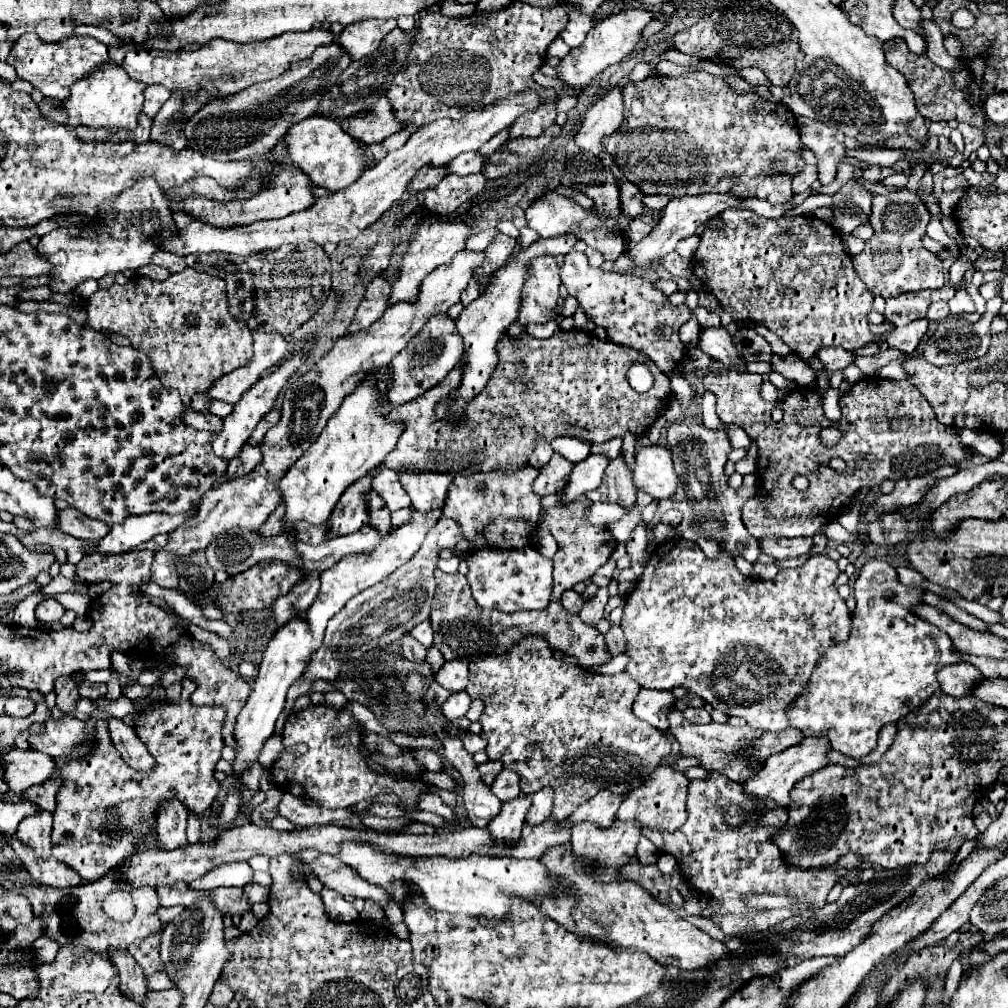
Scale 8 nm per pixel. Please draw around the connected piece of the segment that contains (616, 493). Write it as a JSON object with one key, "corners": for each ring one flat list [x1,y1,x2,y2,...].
{"corners":[[620,453,606,469,604,479,596,491,586,495,590,501,612,501,622,507,632,507,636,501,636,489,632,485,632,471]]}

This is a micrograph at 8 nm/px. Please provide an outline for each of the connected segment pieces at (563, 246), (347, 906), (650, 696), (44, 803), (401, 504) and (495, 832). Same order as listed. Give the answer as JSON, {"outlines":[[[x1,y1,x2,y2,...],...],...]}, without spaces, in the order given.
{"outlines":[[[558,235,556,239,538,239,530,247,520,249,516,255,512,255,508,259,508,263,504,267,494,271,494,275,486,287,486,293,482,297,478,297,476,301,472,301,468,307,464,307,464,311,456,319,456,329,464,339,464,359,460,363,462,365,462,379,460,379,460,387,456,391,452,391,452,395,444,403,436,405,436,417,438,419,452,415,456,419,454,423,458,423,468,401,474,399,486,387,488,379,492,377,492,371,498,365,496,345,498,345,500,337,508,331,508,327,518,319,520,303,524,299,522,287,528,281,528,269,532,267,534,259,542,257,542,255,550,255,550,257,566,255,572,251,572,247,576,243,578,243,576,235]],[[324,887,322,889,322,899,324,899,326,911,328,911,332,921,338,921,338,923,354,923,354,921,358,921,358,911,354,909,354,905,350,901,344,901,344,897,338,895,336,891]],[[640,689,632,713,638,719,648,721,650,725,658,727,660,731,668,731,668,711,674,707,674,695,670,691,654,691,654,689]],[[48,779,36,787,30,787,28,791,22,793,22,799,38,803,42,809,54,811,54,803,56,803,56,793,58,793,58,779]],[[388,467,376,469,376,475,372,477,372,489,380,493,380,497,386,501,390,511,398,511,412,505,408,499,408,493,402,489,398,473,390,471]],[[520,795,512,801,502,803,500,813,490,821,488,829,492,833,494,839,518,839,524,819,526,819,526,811,532,805,532,799,528,799,528,795]]]}

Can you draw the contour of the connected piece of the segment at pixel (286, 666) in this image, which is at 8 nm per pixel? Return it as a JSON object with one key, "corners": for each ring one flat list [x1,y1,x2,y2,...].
{"corners":[[412,509,412,517,404,525,392,527,384,535,384,539,376,545,374,551,348,555,340,563,336,563,336,567,326,569,320,575,322,589,320,589,316,601,310,605,306,619,296,617,276,631,268,649,264,651,254,689,252,689,244,709,240,711,236,727,234,727,236,747,234,747,234,761,232,761,232,777,238,783,240,783,240,777,244,775,244,771,248,771,248,767,258,763,260,749,262,749,264,741,274,733,276,719,284,709,286,691,296,679,302,677,304,663,308,663,308,655,312,655,312,651,316,651,320,647,328,619,332,619,348,603,348,599,362,593,364,589,380,583,382,579,392,575,402,563,406,563,420,549,426,533,438,523,440,515,442,515,442,511,432,511,432,515,420,515,420,511]]}

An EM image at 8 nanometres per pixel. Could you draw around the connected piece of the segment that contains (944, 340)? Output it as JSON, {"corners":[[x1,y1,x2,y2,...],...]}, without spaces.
{"corners":[[994,297,988,301,988,309,986,313,980,317,978,323,966,323,962,321,960,317,956,315,948,315,944,321,940,321,934,329,934,333,928,337,928,341,924,343,924,349,922,349,922,357,932,363,932,365,956,365,956,363,962,363,962,361,970,361,970,359,980,359,988,353,988,347,990,347,990,339,992,339,992,333,990,333,990,321,998,315,998,309,1002,307,1002,299,1000,297]]}

